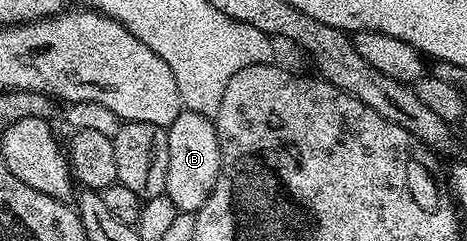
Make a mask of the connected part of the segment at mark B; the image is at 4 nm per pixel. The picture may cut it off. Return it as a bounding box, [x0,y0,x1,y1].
[165,109,221,212]

